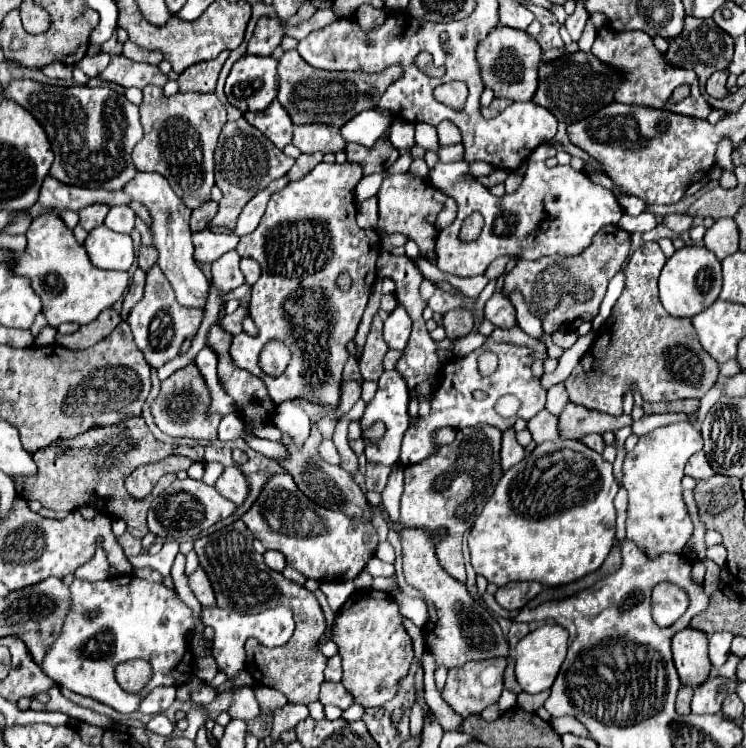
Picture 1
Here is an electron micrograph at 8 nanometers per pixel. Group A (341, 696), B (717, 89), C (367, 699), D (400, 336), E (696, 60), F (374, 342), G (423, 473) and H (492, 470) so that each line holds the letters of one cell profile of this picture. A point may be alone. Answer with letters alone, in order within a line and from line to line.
A
B
C
D
E
F
G H

